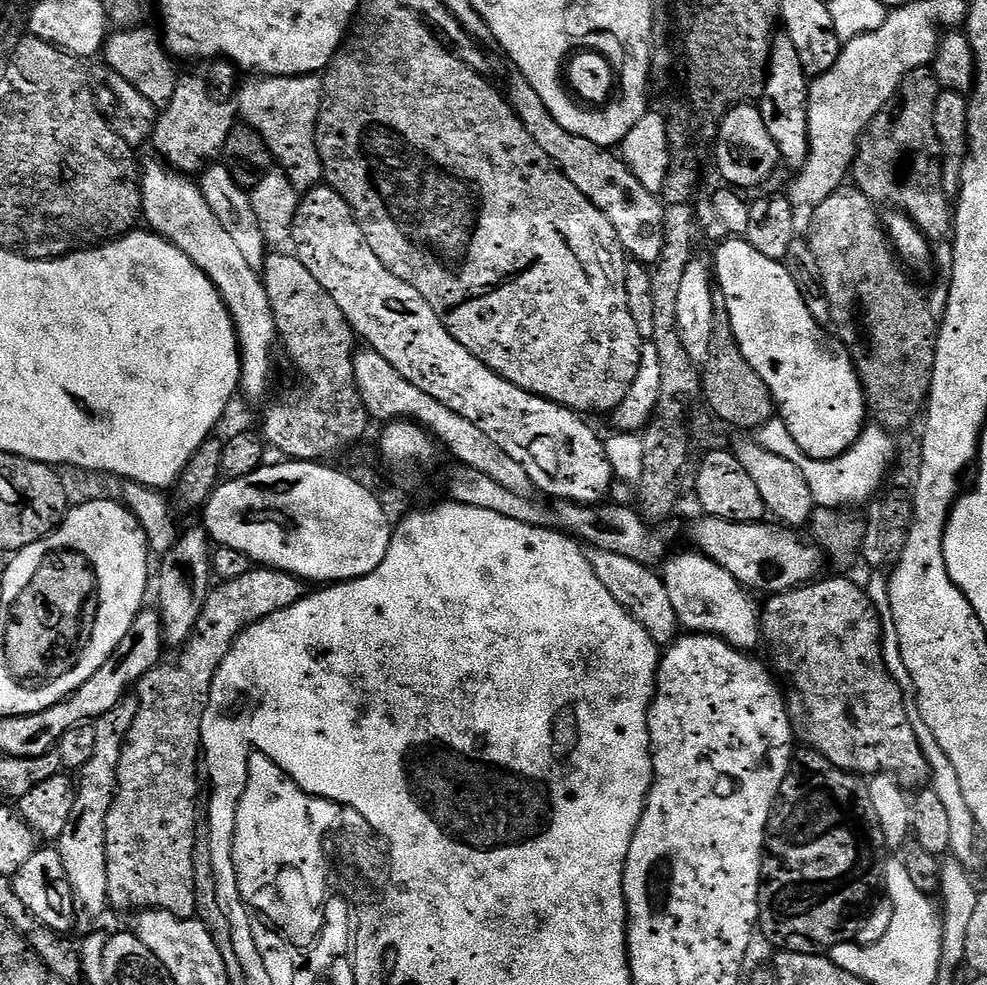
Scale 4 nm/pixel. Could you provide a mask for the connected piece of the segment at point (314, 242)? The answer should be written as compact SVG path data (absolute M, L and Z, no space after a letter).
M317 186L303 193L298 214L294 218L290 244L302 266L306 266L306 270L310 270L310 274L322 282L326 294L338 302L352 331L367 347L382 354L382 358L386 358L386 362L390 362L390 366L394 366L394 370L398 370L406 382L418 386L419 390L430 394L435 401L454 410L455 414L474 422L479 430L488 434L526 470L535 487L545 497L573 500L576 504L599 504L607 497L604 495L614 485L612 467L604 449L605 441L596 437L595 430L584 421L587 419L571 408L564 408L561 404L506 382L494 370L474 358L474 354L470 354L470 350L466 350L466 346L462 346L462 342L455 340L446 326L442 326L438 314L430 310L426 298L422 298L414 286L402 282L402 278L390 274L390 270L382 266L382 258L370 250L370 242L366 242L366 234L362 234L350 206L333 188Z

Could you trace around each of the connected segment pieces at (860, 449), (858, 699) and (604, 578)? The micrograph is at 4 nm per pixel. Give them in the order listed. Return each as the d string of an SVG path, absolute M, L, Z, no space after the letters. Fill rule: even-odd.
M774 418L766 422L766 426L758 429L758 443L770 454L778 454L778 458L786 458L802 470L806 482L810 482L810 494L814 494L817 505L821 508L843 508L867 505L885 487L884 479L892 468L892 459L896 456L896 444L893 433L872 422L861 432L851 448L832 460L813 460L794 442L790 430L786 430L784 421ZM881 487L881 488L880 488ZM880 488L880 489L879 489Z
M840 574L833 577L833 580L821 578L793 592L769 595L768 605L762 608L762 640L772 651L771 667L786 689L788 717L795 739L799 743L801 740L804 743L801 745L811 751L821 752L843 772L855 772L865 778L883 774L891 776L905 789L919 789L929 783L928 763L914 734L914 726L910 726L904 692L898 682L894 682L884 661L884 629L880 616L861 585L859 588L848 580L852 578Z
M589 547L587 549L590 566L594 566L594 574L598 574L598 582L614 594L614 602L618 602L639 622L661 646L671 645L678 636L678 621L674 614L674 606L670 604L670 594L664 589L664 577L642 562L634 562L634 558L622 558L622 554L614 554L610 550Z

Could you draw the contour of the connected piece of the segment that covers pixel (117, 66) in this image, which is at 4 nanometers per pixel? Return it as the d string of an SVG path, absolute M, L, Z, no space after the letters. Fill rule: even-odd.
M144 27L121 28L113 31L103 44L103 63L118 74L122 74L122 78L126 78L126 82L130 82L130 86L134 86L134 90L142 94L142 98L147 98L155 108L163 110L170 102L170 98L174 98L174 90L178 90L181 73L176 72L177 61L168 51L161 33L151 32Z

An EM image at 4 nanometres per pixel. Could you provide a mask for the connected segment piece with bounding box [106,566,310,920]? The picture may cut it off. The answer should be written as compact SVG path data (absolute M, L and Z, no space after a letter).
M254 566L233 581L217 583L208 593L188 643L179 649L177 656L180 657L173 664L164 662L152 668L136 684L134 696L137 696L138 707L134 726L130 726L124 736L122 758L118 762L116 797L110 806L110 814L106 814L106 886L108 903L113 909L132 913L137 910L173 912L183 920L195 917L196 799L200 796L200 780L202 784L200 734L214 674L218 674L218 666L222 666L226 654L230 654L236 640L251 624L257 624L270 614L278 614L278 610L294 606L309 592L309 585L294 574L263 566Z

